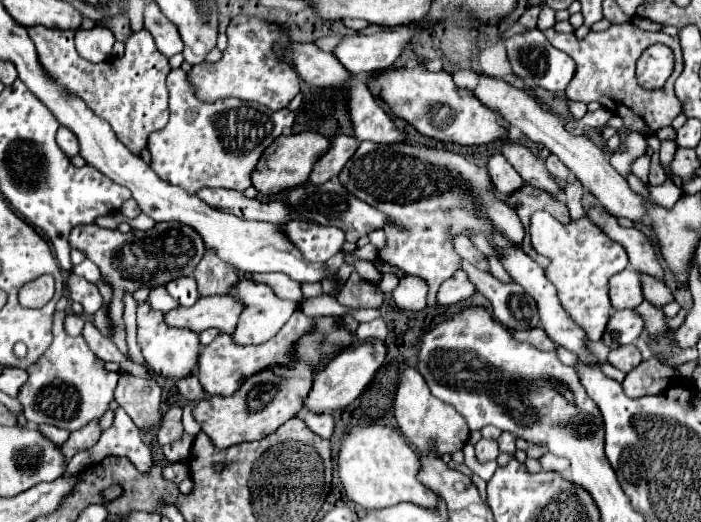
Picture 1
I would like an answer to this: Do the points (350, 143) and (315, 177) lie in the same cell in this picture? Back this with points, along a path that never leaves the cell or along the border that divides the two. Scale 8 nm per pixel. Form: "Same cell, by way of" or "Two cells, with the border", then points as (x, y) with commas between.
Same cell, by way of (325, 162)

